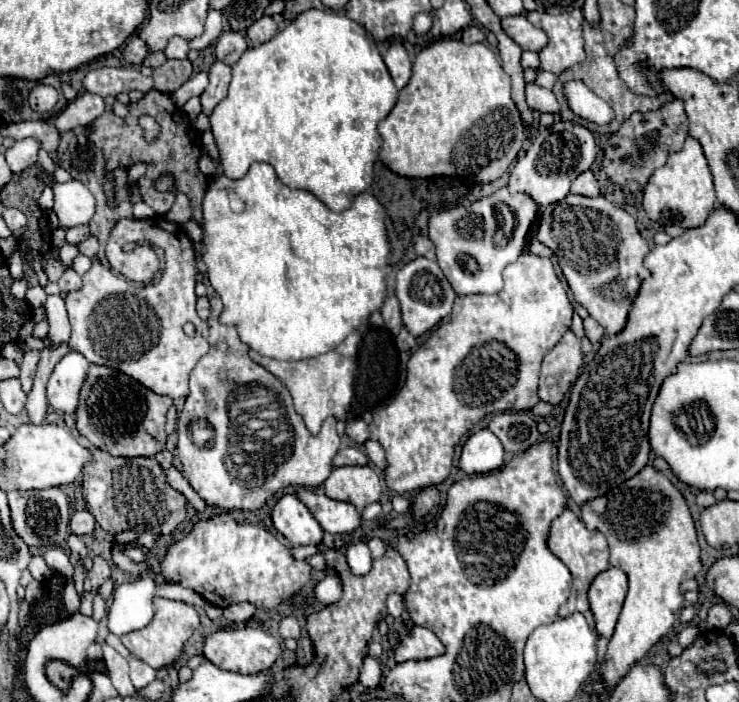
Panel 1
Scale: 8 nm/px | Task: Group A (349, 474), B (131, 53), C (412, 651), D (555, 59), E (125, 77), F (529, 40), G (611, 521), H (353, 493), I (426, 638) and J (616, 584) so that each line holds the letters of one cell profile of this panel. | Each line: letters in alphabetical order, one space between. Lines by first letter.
A H
B
C I
D
E
F
G
J

